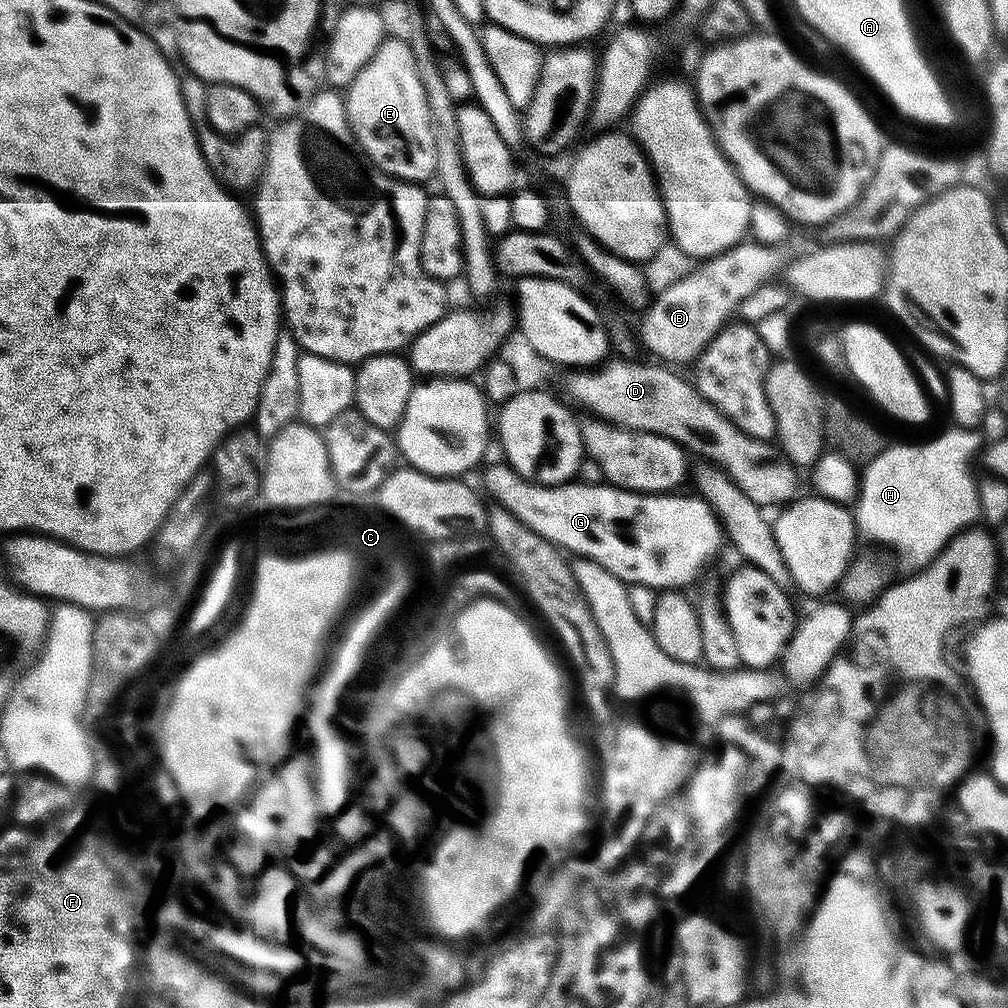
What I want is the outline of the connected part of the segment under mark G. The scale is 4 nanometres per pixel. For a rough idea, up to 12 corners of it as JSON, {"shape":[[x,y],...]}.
{"shape":[[484,488],[543,540],[628,586],[680,590],[720,548],[699,495]]}

